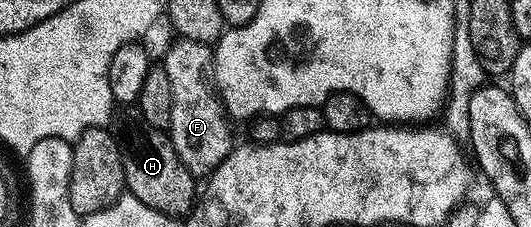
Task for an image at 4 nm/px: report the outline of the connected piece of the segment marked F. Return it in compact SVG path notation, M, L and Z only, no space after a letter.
M181 37L175 40L167 49L164 60L168 81L172 81L172 109L168 134L180 161L190 170L190 174L206 177L226 160L227 153L232 150L229 123L231 120L212 78L214 52L211 44Z

